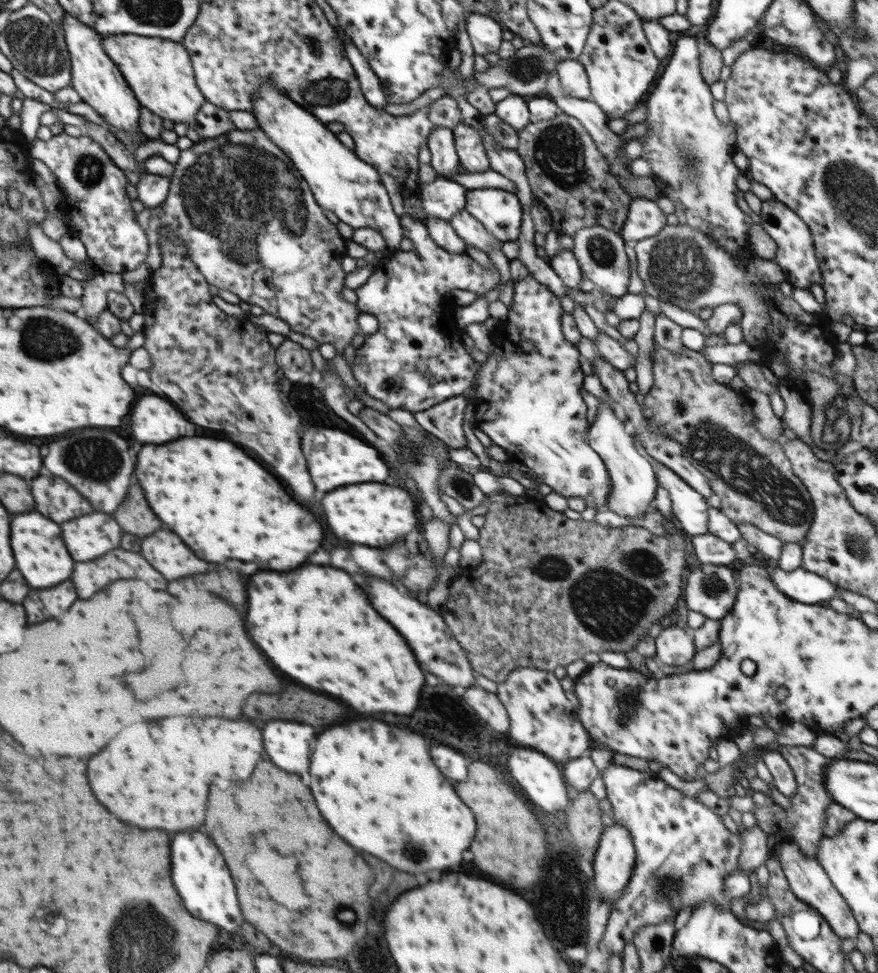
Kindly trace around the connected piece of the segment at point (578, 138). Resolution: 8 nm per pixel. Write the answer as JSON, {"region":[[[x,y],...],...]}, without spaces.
{"region":[[[564,112],[545,121],[530,122],[517,131],[519,144],[517,152],[525,165],[525,172],[535,200],[544,204],[552,218],[552,230],[566,236],[574,236],[577,230],[592,226],[602,226],[620,233],[629,212],[632,198],[620,187],[612,175],[610,163],[600,154],[584,125]]]}

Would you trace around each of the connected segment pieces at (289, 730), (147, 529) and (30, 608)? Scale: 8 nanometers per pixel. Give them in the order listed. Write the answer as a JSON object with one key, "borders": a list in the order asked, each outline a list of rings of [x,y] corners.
{"borders":[[[[270,722],[264,730],[264,748],[272,764],[286,772],[300,774],[308,766],[316,732],[308,724]]],[[[134,482],[134,486],[130,488],[126,500],[116,510],[114,518],[118,520],[122,530],[126,530],[130,534],[152,534],[162,526],[162,522],[150,510],[138,482]]],[[[62,582],[62,586],[54,586],[50,590],[32,590],[26,596],[24,606],[30,614],[30,624],[38,624],[64,614],[76,600],[74,584]]]]}

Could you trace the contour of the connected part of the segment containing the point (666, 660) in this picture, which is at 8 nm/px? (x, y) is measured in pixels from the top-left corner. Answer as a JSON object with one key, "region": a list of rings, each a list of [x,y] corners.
{"region":[[[678,627],[663,628],[655,639],[655,659],[661,665],[686,666],[695,656],[696,645],[689,630]]]}

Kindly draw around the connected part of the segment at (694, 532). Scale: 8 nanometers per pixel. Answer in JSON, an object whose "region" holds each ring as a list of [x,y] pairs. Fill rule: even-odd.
{"region":[[[648,453],[644,454],[648,462],[655,470],[657,483],[669,492],[672,502],[672,514],[676,516],[682,531],[691,536],[705,535],[709,533],[707,499],[697,490],[694,490],[683,478],[680,478],[673,470],[652,458]]]}

